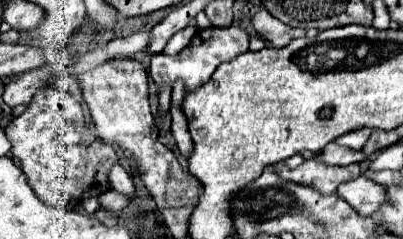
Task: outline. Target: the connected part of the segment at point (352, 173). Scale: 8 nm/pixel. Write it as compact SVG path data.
M315 159L303 161L297 169L289 169L285 163L277 163L271 169L275 169L275 173L281 173L285 179L315 187L317 191L321 191L325 195L335 193L335 187L339 183L351 181L361 175L359 163L347 165L347 167L335 167L335 165L323 165Z

